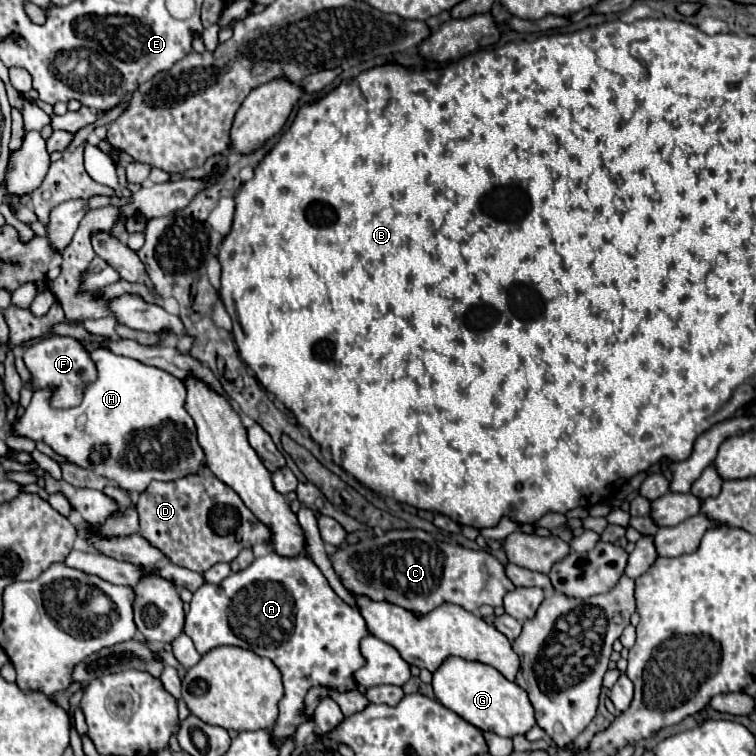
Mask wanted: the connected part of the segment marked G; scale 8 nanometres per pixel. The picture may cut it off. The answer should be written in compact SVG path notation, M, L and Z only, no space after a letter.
M449 657L433 673L433 691L441 705L455 711L459 717L479 727L481 731L491 731L503 737L515 737L525 735L537 723L527 691L521 689L517 683L505 679L497 669L485 663Z

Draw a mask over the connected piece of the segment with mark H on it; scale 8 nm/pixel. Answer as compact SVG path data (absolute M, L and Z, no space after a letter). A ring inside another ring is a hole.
M107 349L93 351L91 359L97 367L97 379L93 383L81 385L83 399L77 407L69 407L69 409L51 407L49 401L53 395L53 387L37 389L37 391L33 391L31 405L25 409L25 413L21 417L15 417L15 421L11 425L11 433L15 437L43 441L53 451L67 457L71 463L85 467L85 469L93 469L99 475L105 475L107 479L111 479L113 483L117 483L121 489L127 489L127 491L143 493L153 479L173 481L177 477L197 473L199 467L205 463L205 453L195 439L193 419L185 411L185 395L187 395L185 385L177 377L173 377L157 367L149 367L141 361L115 355ZM135 409L137 409L137 415L135 415ZM139 409L141 409L141 415L139 415ZM167 421L171 421L175 425L183 425L189 431L189 437L183 439L185 447L181 447L179 457L171 463L169 469L131 467L127 463L121 465L121 459L125 457L127 445L133 439L135 431L159 429ZM99 443L107 443L111 449L111 455L105 459L105 463L93 467L89 463L89 451L99 449Z

